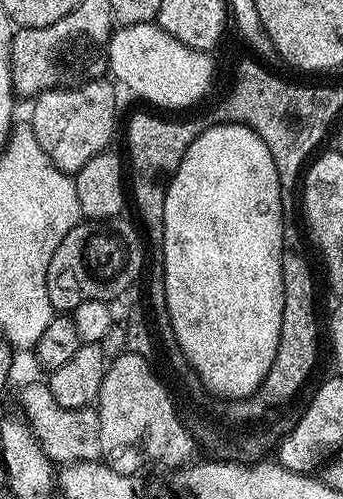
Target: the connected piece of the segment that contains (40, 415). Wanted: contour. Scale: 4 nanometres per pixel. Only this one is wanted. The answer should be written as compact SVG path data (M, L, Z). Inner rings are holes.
M33 382L21 394L21 410L33 435L41 441L41 451L54 464L68 464L71 462L96 462L102 457L101 441L99 440L99 416L96 409L86 408L72 410L63 408L51 396L48 385Z

